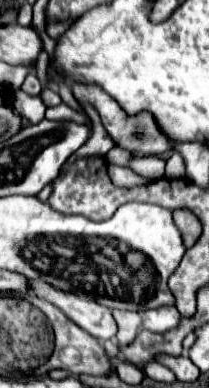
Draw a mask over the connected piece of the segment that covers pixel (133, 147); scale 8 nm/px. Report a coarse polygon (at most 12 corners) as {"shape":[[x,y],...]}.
{"shape":[[74,84],[96,106],[106,132],[134,154],[164,154],[174,144],[148,112],[124,114],[96,86]]}

